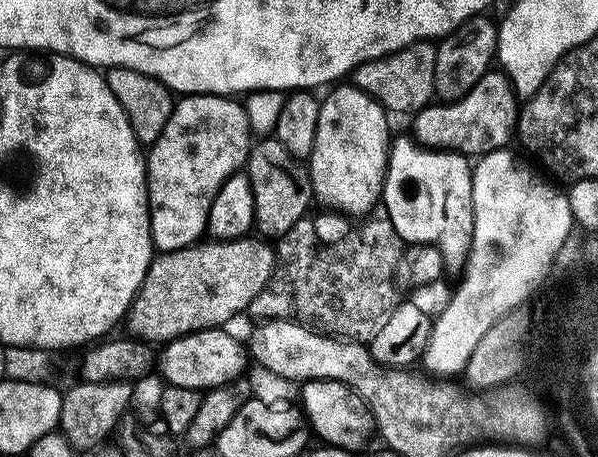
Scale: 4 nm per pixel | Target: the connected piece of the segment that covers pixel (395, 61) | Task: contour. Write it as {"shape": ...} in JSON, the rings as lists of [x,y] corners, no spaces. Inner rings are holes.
{"shape":[[[422,38],[390,53],[389,56],[381,56],[378,60],[368,60],[367,63],[360,64],[358,68],[353,69],[351,80],[356,87],[362,88],[372,100],[376,100],[390,113],[416,114],[434,99],[436,57],[437,44]]]}

